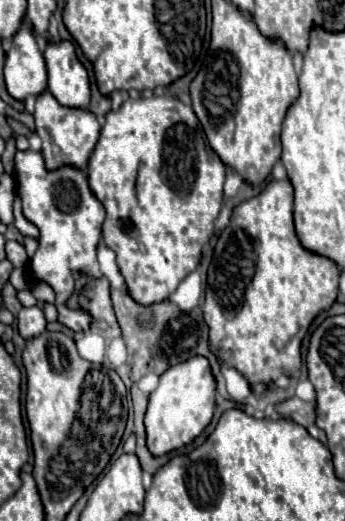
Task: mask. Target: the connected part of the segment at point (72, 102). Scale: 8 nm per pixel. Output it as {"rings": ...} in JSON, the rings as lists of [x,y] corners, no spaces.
{"rings":[[[48,42],[44,50],[48,68],[48,90],[68,108],[88,108],[90,82],[84,66],[78,62],[72,42]]]}

